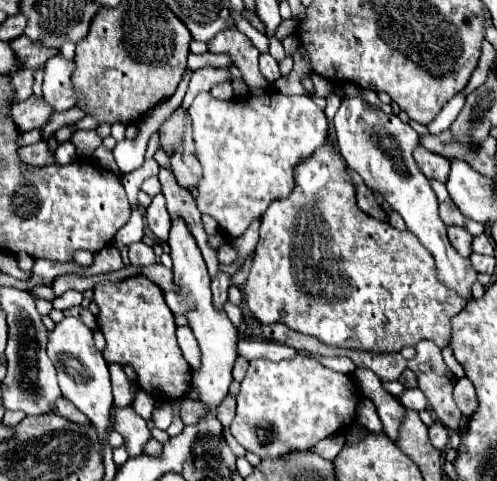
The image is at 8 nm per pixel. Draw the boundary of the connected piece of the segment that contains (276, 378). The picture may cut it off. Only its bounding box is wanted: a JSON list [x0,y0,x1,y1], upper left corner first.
[230,354,360,458]

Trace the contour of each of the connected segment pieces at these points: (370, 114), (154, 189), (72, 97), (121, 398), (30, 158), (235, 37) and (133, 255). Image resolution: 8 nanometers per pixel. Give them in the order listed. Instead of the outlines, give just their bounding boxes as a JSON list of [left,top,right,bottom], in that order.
[[334,94,478,300],[141,176,161,198],[44,54,76,110],[110,364,132,406],[18,140,56,166],[208,28,268,94],[130,242,156,266]]

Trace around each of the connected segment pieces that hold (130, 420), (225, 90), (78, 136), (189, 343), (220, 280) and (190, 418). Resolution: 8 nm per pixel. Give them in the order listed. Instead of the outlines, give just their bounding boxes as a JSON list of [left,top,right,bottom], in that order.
[[114,408,152,456],[212,82,234,100],[72,130,102,158],[178,326,200,370],[212,272,230,312],[180,400,206,424]]

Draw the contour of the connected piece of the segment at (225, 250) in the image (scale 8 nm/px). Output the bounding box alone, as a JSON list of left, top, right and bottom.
[218,244,238,264]

